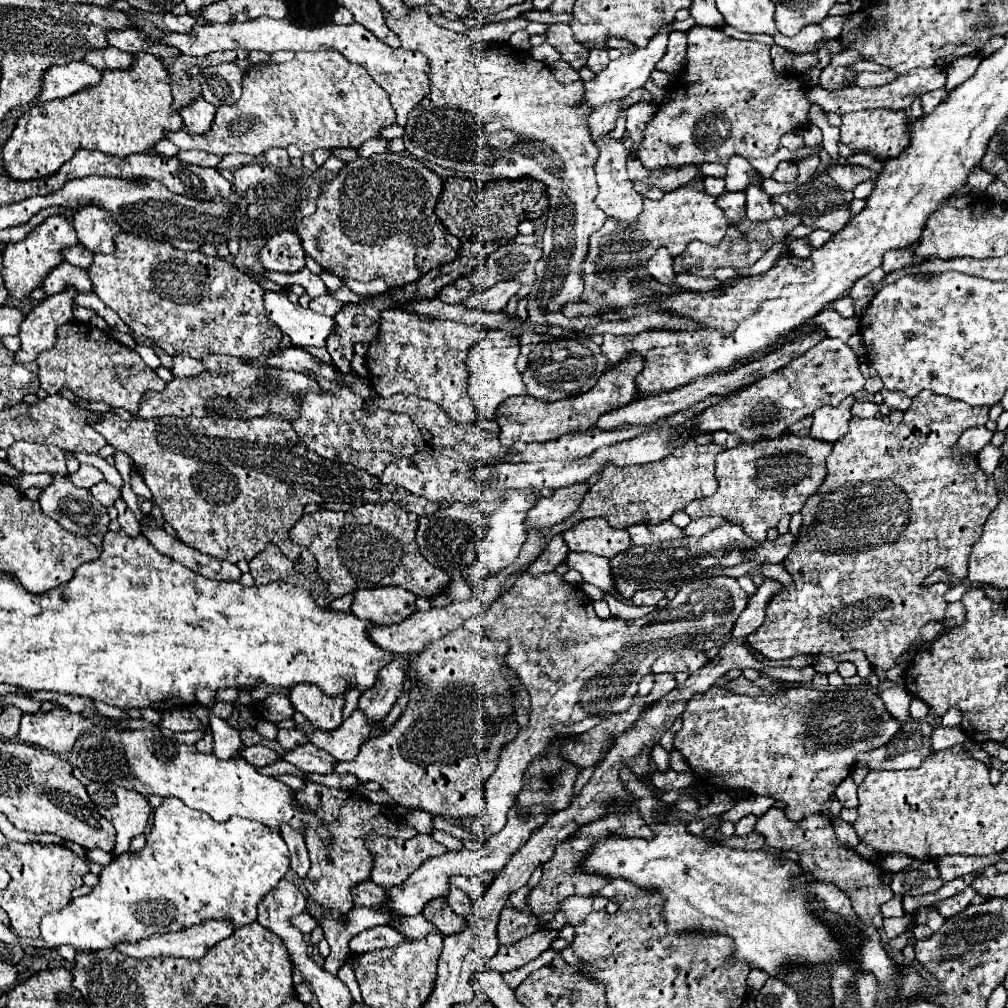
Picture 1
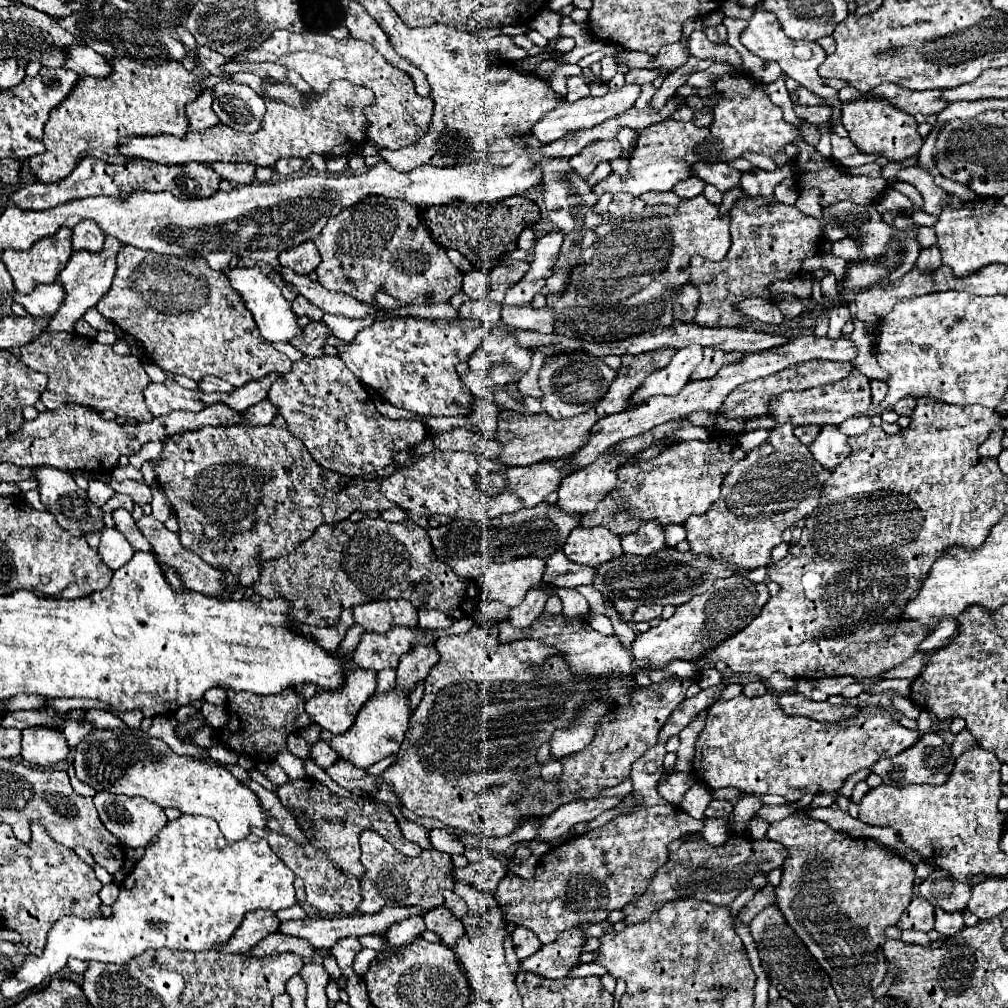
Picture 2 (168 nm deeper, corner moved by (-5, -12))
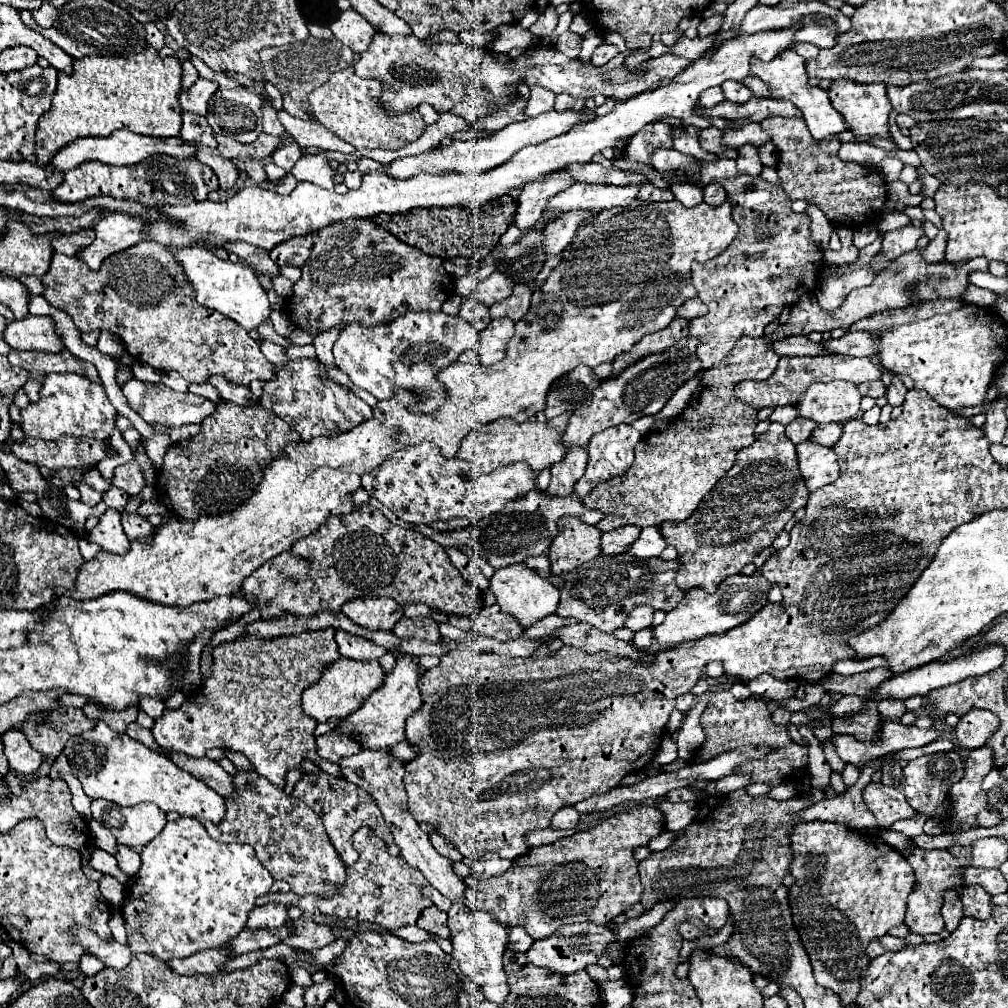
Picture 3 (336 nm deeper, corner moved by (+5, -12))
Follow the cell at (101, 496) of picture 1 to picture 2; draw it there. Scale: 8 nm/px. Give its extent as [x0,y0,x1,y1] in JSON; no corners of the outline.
[104,493,134,511]

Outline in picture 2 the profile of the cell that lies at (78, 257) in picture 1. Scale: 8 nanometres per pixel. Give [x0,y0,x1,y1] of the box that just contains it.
[48,237,122,333]

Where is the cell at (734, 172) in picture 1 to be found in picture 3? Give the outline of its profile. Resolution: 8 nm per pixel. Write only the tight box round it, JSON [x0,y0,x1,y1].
[650,149,698,173]

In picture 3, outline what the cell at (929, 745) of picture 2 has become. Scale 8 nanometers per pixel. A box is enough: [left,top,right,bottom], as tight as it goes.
[882,751,964,813]

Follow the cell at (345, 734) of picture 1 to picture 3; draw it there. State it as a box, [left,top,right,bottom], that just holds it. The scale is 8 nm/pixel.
[340,655,422,749]

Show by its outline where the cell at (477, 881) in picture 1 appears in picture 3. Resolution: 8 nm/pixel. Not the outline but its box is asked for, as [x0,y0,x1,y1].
[472,853,510,879]

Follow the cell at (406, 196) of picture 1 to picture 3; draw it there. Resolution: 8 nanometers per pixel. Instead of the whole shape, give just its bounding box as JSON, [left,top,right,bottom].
[284,219,454,337]

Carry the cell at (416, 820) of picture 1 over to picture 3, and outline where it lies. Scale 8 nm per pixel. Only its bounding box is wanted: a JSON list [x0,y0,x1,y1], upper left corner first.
[430,833,464,861]

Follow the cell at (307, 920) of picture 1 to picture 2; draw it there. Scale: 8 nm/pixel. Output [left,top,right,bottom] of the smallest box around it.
[250,931,314,959]

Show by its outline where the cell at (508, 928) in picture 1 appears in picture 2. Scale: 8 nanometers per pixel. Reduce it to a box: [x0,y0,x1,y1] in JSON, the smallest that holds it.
[512,927,542,959]

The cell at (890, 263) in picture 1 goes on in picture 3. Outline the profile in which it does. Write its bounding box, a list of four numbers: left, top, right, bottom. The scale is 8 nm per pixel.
[920,229,946,263]

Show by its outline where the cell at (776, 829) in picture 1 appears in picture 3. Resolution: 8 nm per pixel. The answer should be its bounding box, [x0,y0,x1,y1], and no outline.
[790,823,914,1005]

